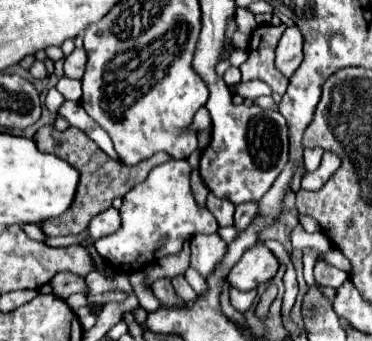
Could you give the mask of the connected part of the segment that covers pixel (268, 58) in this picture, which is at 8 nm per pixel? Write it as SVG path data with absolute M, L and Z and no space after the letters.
M260 25L254 29L248 45L248 61L240 65L242 81L260 79L270 85L274 93L284 93L288 79L274 67L274 49L284 33L286 25Z

